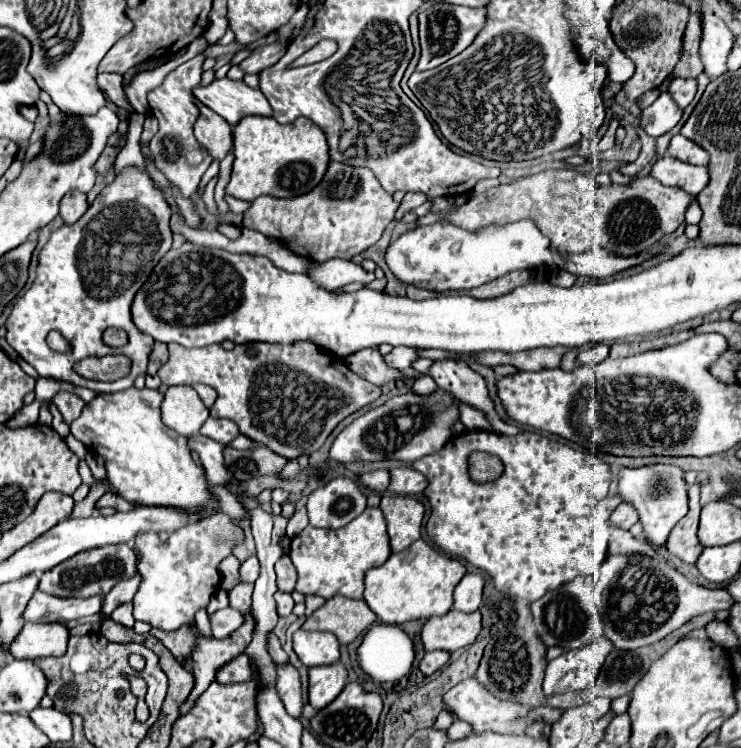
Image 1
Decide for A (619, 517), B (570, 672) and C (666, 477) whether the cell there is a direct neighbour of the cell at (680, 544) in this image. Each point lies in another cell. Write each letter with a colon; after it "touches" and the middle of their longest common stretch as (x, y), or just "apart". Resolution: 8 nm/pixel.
A: apart
B: apart
C: touches (682, 517)

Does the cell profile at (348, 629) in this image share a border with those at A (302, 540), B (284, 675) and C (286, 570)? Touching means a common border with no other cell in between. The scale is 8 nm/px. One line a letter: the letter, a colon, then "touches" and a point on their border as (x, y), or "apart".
A: touches (344, 596)
B: apart
C: apart

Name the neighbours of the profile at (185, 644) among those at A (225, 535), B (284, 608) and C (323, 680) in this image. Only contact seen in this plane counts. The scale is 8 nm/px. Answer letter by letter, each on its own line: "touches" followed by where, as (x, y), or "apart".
A: touches (170, 632)
B: apart
C: apart

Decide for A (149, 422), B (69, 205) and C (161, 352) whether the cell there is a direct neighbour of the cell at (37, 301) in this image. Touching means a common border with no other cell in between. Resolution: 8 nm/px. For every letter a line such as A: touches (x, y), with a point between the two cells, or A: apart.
A: touches (115, 391)
B: touches (79, 218)
C: touches (148, 357)

